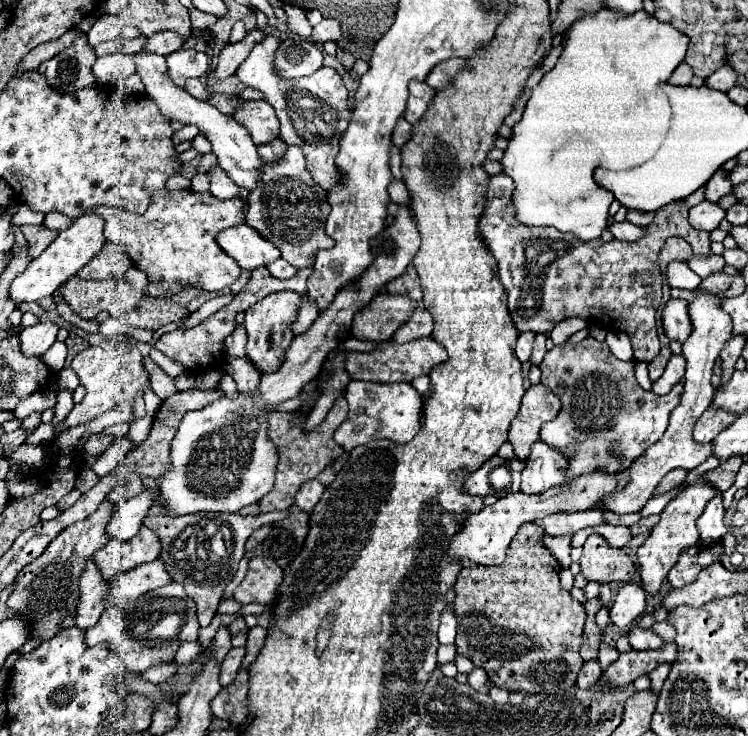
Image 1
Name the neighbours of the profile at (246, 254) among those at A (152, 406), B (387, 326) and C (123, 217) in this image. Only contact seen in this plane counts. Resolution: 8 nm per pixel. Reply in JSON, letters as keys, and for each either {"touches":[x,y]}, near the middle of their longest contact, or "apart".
{"A":"apart","B":"apart","C":{"touches":[223,248]}}

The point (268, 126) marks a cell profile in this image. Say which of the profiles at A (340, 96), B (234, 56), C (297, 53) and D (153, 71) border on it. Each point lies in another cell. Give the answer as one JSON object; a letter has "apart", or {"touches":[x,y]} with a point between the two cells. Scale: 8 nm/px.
{"A":{"touches":[275,114]},"B":"apart","C":"apart","D":{"touches":[245,128]}}

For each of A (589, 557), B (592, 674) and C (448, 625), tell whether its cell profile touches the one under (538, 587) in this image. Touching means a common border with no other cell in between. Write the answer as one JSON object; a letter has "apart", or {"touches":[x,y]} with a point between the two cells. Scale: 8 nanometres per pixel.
{"A":"apart","B":{"touches":[579,673]},"C":{"touches":[456,621]}}

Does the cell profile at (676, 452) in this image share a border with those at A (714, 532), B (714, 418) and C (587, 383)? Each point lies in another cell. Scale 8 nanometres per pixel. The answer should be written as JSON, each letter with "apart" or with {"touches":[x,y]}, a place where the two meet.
{"A":"apart","B":{"touches":[693,427]},"C":{"touches":[668,422]}}

